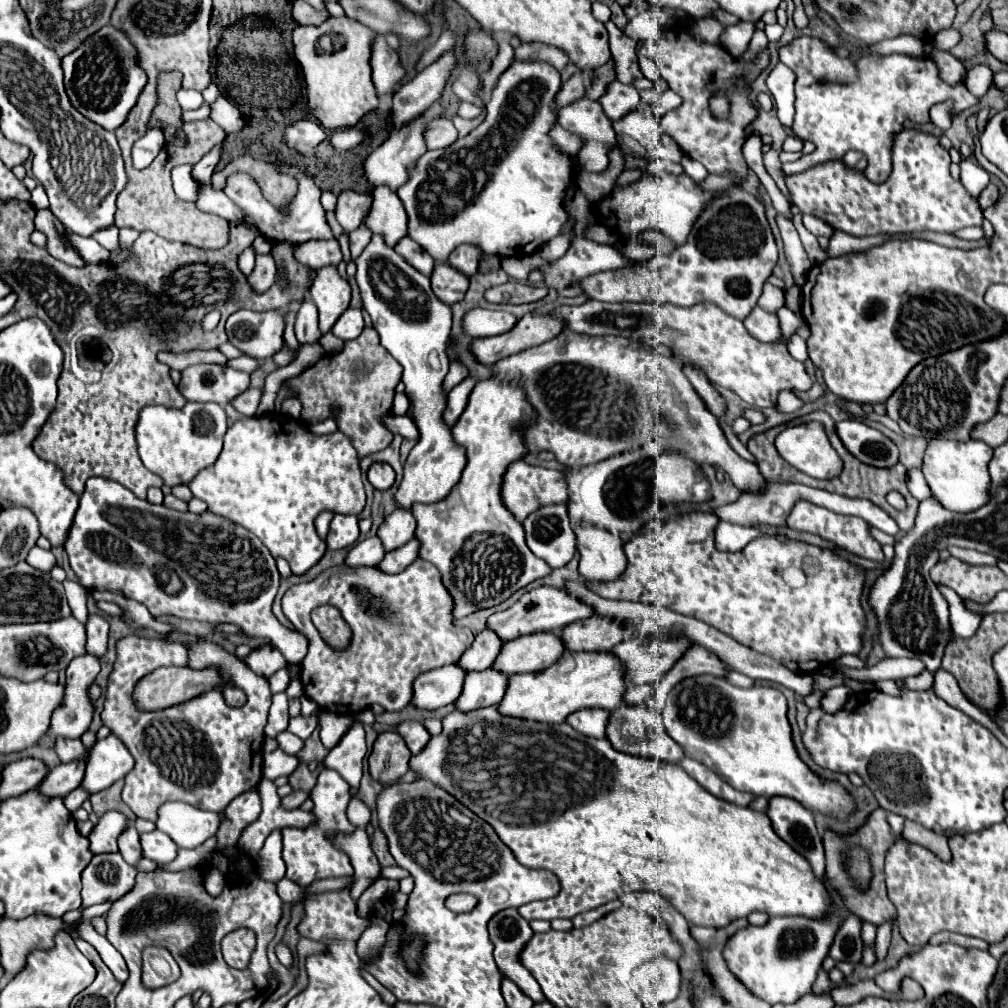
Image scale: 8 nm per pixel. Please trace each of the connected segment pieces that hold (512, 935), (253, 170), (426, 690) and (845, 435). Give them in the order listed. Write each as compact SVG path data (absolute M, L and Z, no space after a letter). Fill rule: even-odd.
M508 908L492 916L488 922L490 940L494 944L494 960L498 968L514 980L524 994L528 994L534 1002L542 1002L544 994L534 980L534 976L520 964L520 952L524 944L532 938L532 928L528 922L518 914L516 908Z
M250 154L236 158L222 172L214 174L214 188L224 190L224 184L232 172L244 172L244 174L252 176L260 184L260 190L264 192L264 196L268 200L290 202L298 192L298 184L296 184L296 180L292 180L292 176L284 176L284 174L276 172L270 162L256 160Z
M458 664L424 672L414 682L412 704L426 710L436 710L440 706L452 704L458 700L462 692L464 678L466 678L464 668L458 668Z
M842 420L836 424L836 432L842 444L848 448L848 452L858 460L862 460L864 464L888 468L898 462L896 444L890 438L886 438L882 432L862 422Z

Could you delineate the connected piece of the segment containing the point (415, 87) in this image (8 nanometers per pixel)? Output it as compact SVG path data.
M446 52L394 94L394 106L390 116L394 128L400 128L406 122L414 120L424 110L428 110L434 104L434 100L440 98L454 66L456 66L454 52Z

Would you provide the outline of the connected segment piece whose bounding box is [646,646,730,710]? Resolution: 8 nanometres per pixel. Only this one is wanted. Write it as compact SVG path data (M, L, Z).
M692 646L682 660L678 660L674 664L674 668L662 678L660 688L654 692L654 696L646 702L650 708L660 710L664 706L666 694L684 678L688 676L700 676L700 674L712 674L712 676L720 676L724 678L730 672L730 668L708 648L704 646Z

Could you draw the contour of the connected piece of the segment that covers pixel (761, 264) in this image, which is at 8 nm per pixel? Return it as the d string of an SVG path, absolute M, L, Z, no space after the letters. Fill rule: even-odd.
M740 186L726 188L704 212L696 218L686 244L678 246L668 256L654 256L646 262L632 262L630 268L616 268L616 272L598 272L596 276L588 276L582 280L582 290L594 298L604 302L656 302L656 304L676 304L676 306L692 306L698 302L714 302L724 308L730 316L744 320L752 308L756 306L762 286L766 278L772 274L772 268L778 260L778 246L770 224L766 220L764 204L750 192Z

